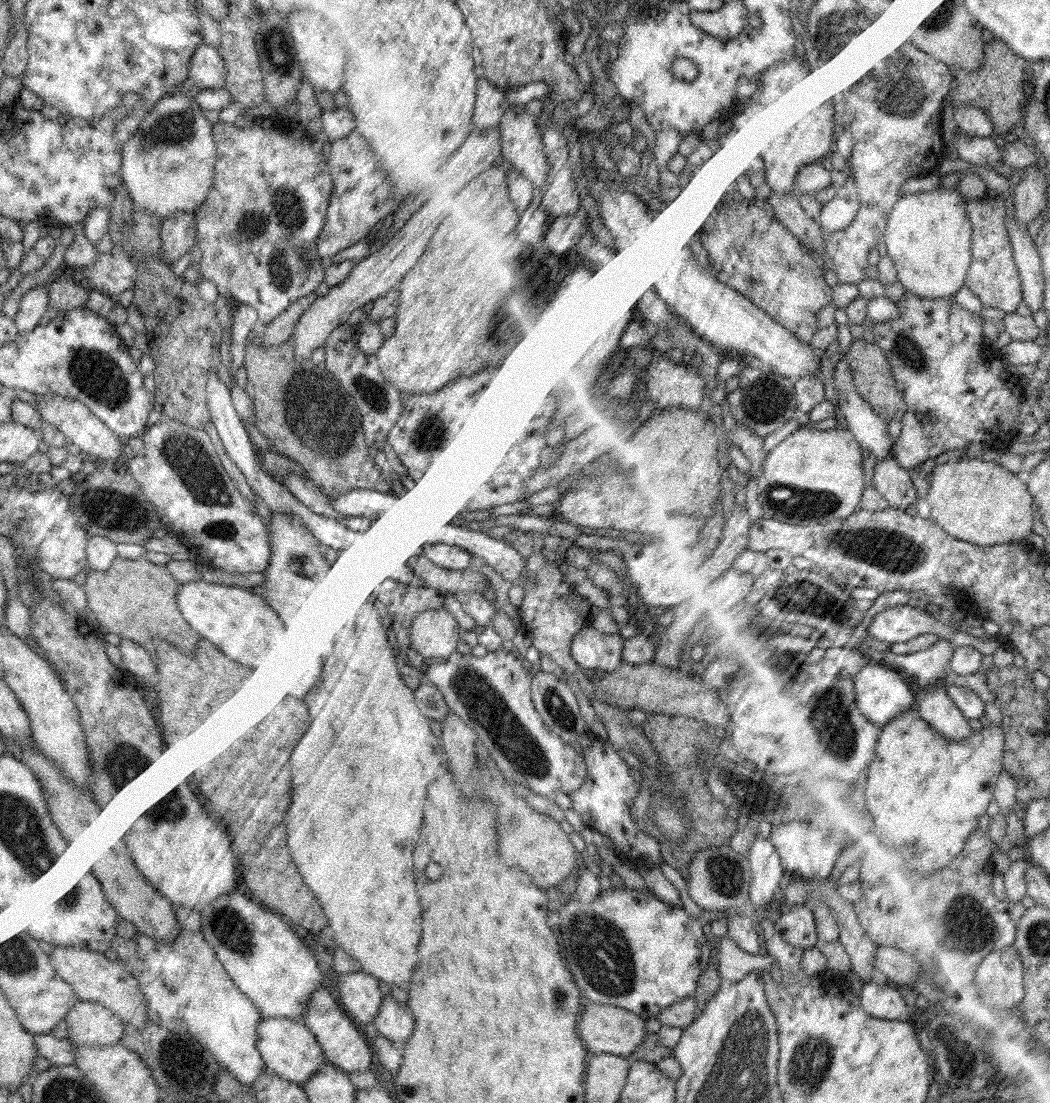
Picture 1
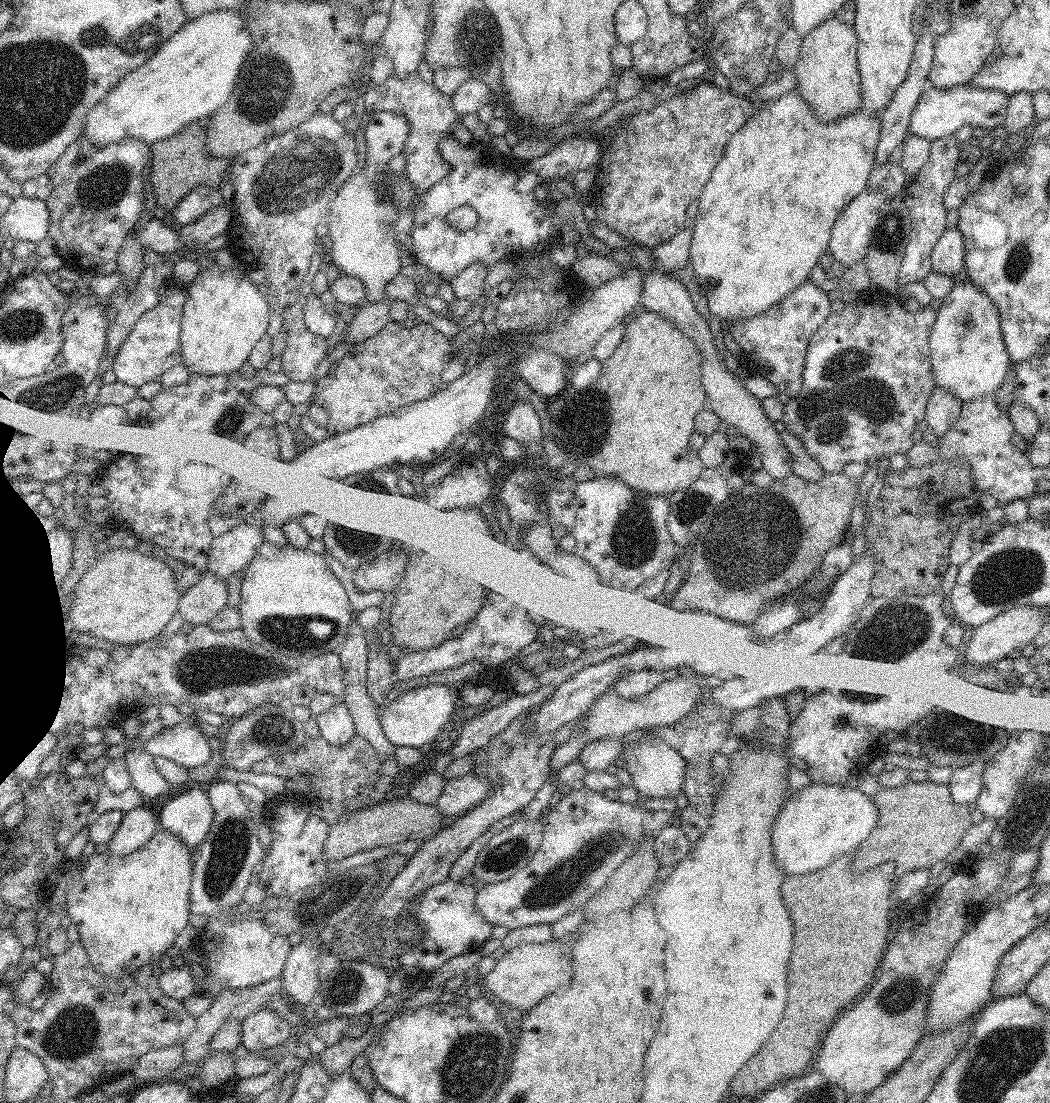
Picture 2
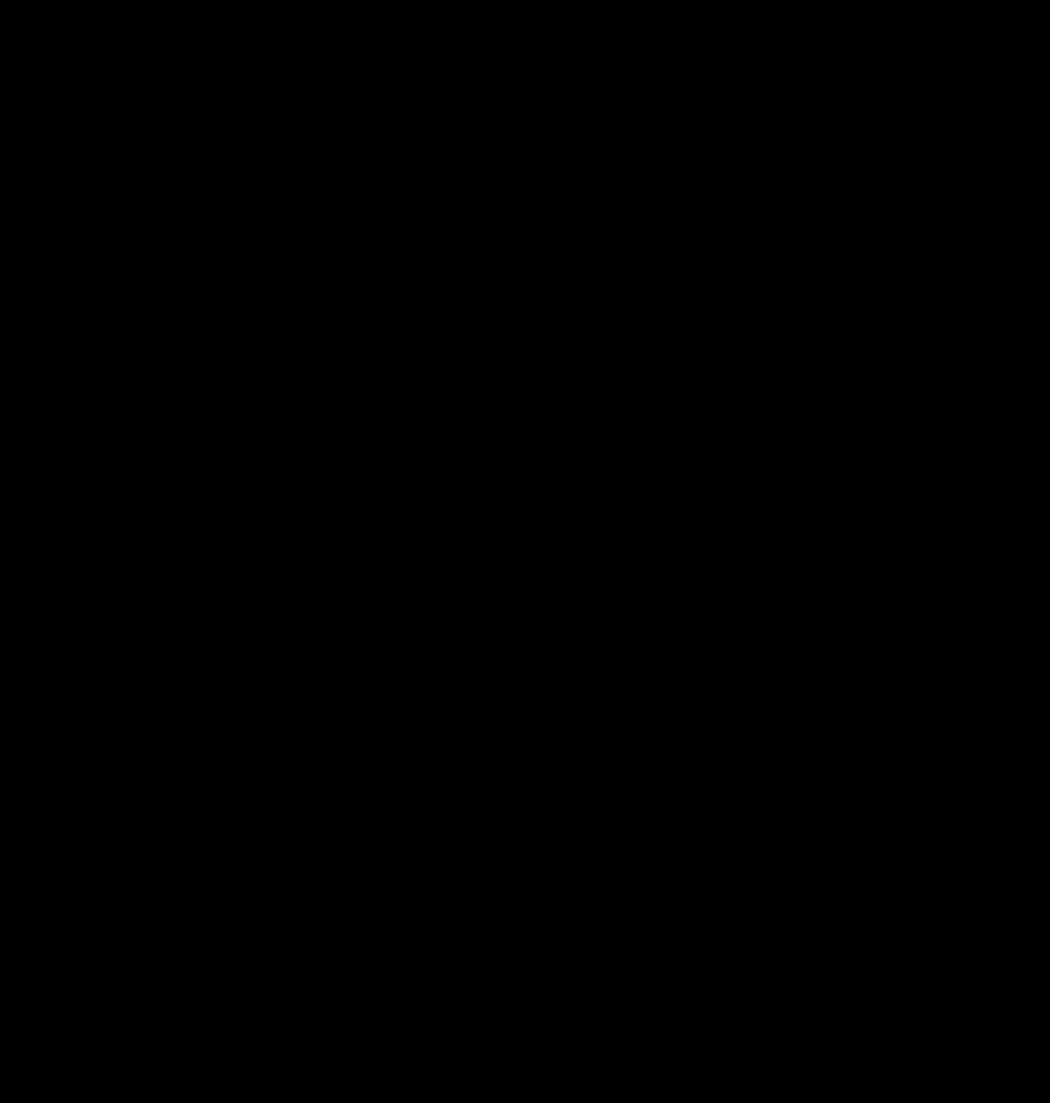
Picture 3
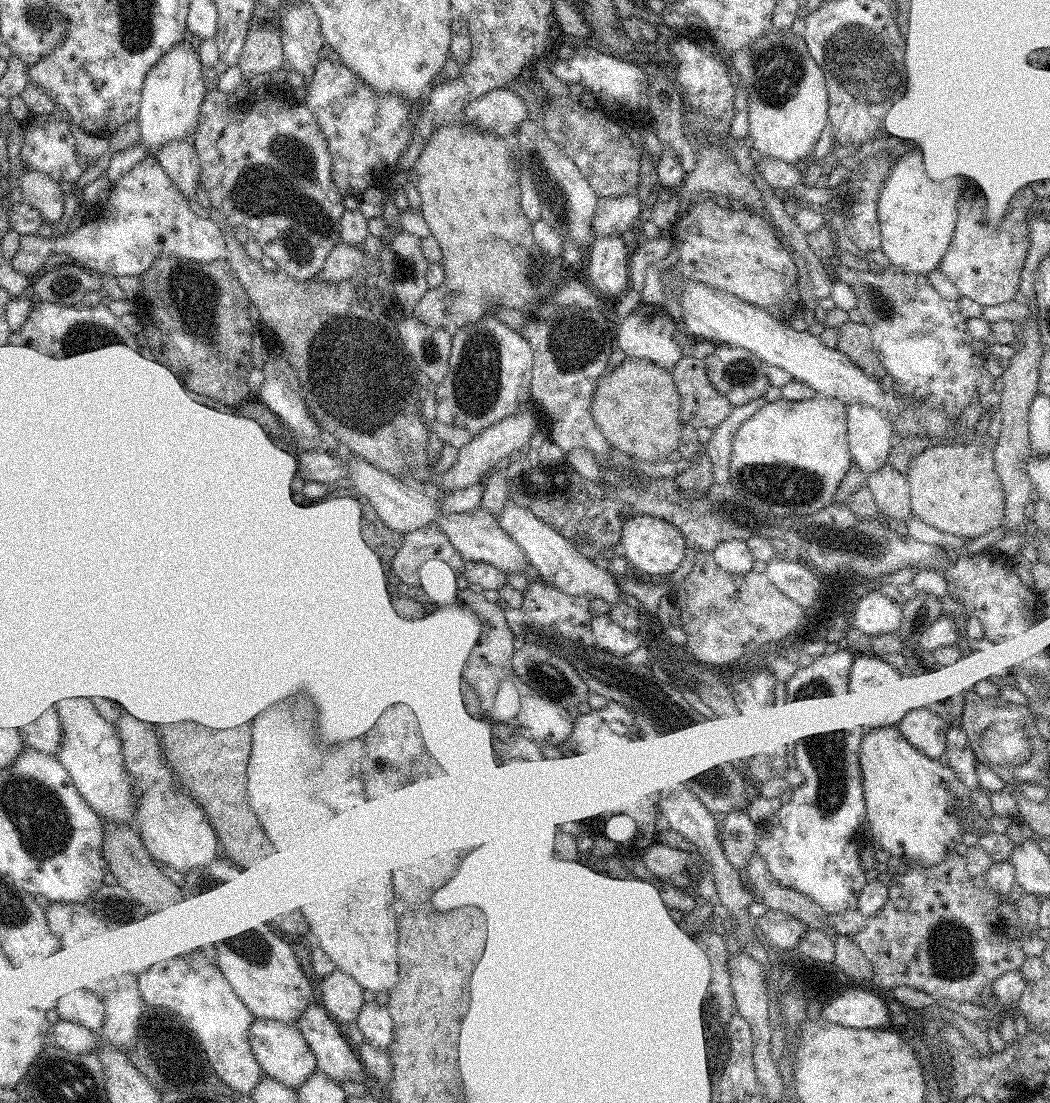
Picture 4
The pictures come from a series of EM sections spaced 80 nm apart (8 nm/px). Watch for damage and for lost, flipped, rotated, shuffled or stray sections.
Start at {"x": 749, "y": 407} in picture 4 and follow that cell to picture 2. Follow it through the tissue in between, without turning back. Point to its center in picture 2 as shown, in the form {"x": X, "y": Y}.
{"x": 353, "y": 655}

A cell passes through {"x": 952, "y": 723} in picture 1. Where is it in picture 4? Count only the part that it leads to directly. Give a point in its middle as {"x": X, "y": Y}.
{"x": 927, "y": 732}

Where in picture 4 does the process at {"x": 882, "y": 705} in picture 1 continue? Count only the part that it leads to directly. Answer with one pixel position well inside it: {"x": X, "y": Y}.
{"x": 871, "y": 679}

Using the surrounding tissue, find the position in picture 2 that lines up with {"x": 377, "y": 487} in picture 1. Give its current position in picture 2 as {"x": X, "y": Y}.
{"x": 685, "y": 604}

